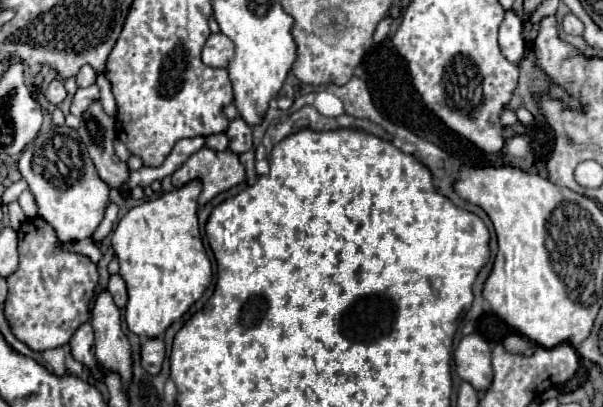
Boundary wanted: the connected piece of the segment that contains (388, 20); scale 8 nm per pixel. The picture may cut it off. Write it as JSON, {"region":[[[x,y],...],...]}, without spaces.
{"region":[[[389,16],[380,21],[373,35],[375,44],[379,44],[384,41],[390,31],[392,22],[393,19]]]}

